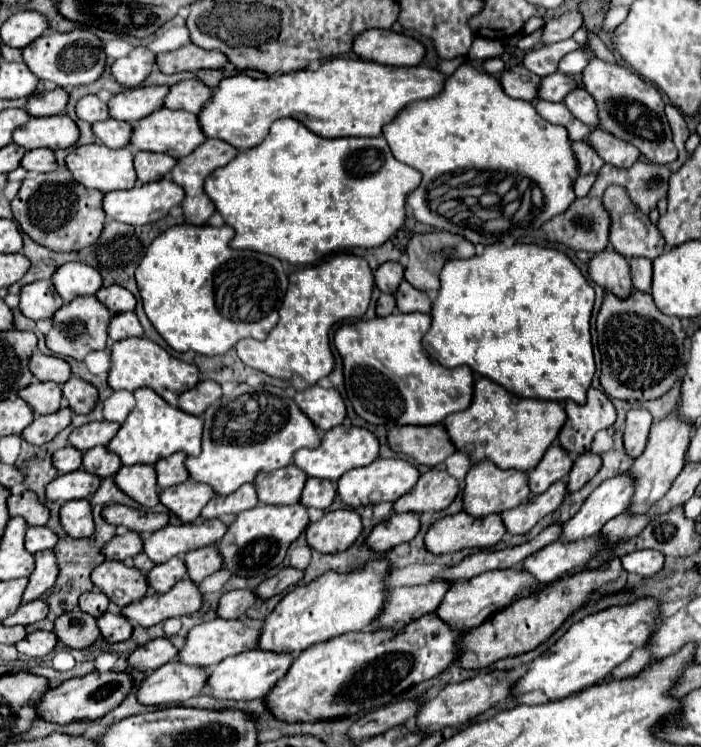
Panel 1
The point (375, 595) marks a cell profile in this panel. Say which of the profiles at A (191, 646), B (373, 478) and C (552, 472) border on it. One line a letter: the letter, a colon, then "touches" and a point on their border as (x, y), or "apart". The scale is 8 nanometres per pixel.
A: touches (258, 639)
B: apart
C: apart

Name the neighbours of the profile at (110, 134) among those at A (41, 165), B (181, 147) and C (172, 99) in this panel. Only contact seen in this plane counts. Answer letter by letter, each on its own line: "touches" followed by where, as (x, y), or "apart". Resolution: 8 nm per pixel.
A: apart
B: touches (130, 135)
C: apart

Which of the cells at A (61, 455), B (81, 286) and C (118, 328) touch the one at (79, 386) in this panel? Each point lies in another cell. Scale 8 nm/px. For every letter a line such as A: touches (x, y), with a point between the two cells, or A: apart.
A: apart
B: apart
C: apart

